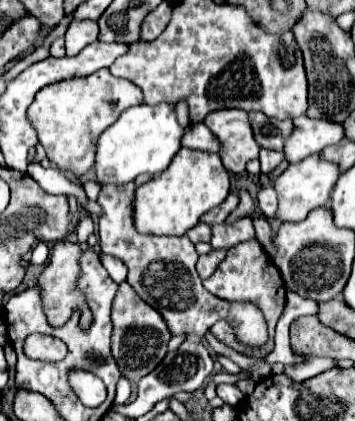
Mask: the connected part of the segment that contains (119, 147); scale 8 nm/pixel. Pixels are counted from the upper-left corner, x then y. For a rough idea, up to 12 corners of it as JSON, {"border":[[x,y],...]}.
{"border":[[140,104],[102,132],[96,176],[162,174],[182,148],[170,104]]}

